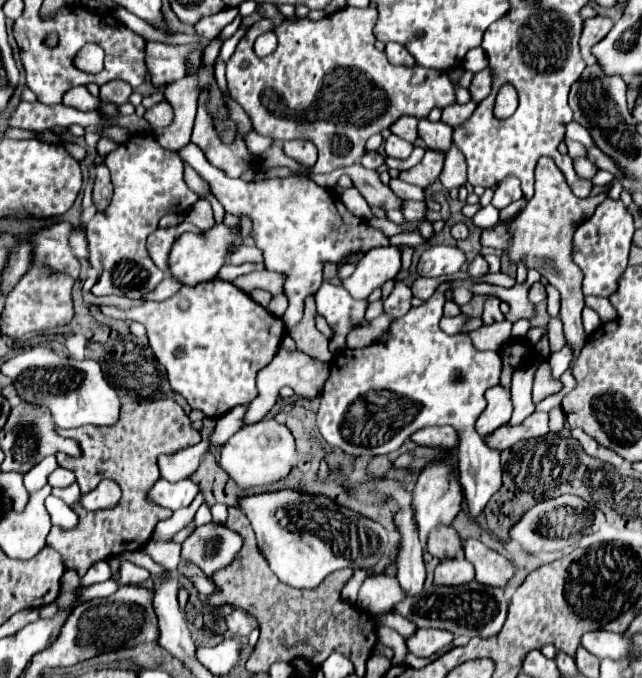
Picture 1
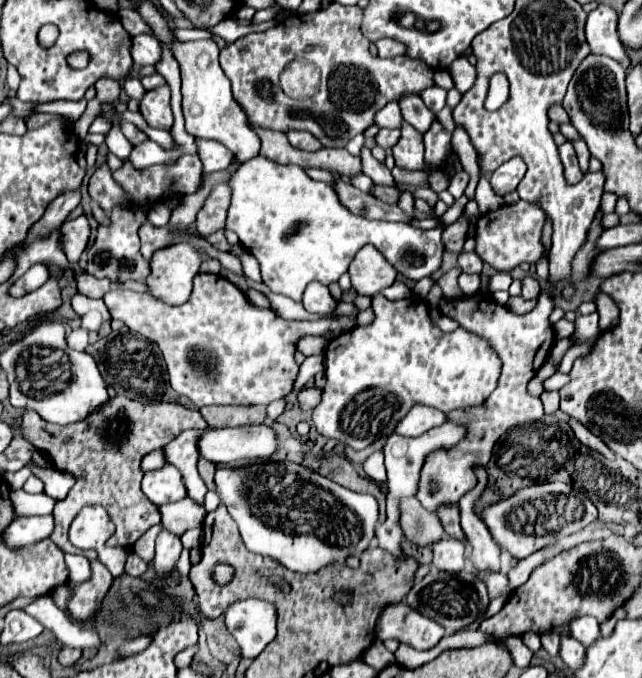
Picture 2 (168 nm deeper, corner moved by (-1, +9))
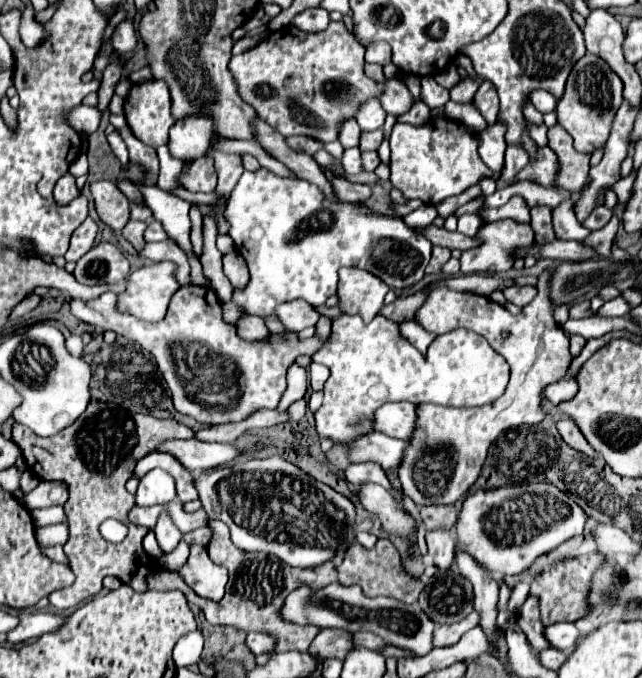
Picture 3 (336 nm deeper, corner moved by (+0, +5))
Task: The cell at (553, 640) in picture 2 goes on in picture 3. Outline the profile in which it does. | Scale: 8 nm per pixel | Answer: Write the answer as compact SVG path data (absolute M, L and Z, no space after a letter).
M528 598L520 610L518 610L518 626L522 628L522 632L528 636L530 646L536 652L542 652L546 648L550 648L550 642L546 642L546 636L542 636L542 622L540 622L540 614L538 614L538 602L536 598Z

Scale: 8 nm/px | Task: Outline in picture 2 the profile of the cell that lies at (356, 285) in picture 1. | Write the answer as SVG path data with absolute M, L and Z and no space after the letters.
M365 246L351 262L349 276L351 286L357 294L373 296L391 286L397 278L397 272L391 264L387 264L387 260L383 260L383 256L373 246Z

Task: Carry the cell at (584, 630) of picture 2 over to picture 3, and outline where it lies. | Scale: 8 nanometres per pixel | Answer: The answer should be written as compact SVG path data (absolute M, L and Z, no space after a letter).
M558 622L546 628L546 638L550 640L550 644L566 654L572 654L572 650L578 646L578 642L584 638L584 634L576 628L576 624L572 622Z

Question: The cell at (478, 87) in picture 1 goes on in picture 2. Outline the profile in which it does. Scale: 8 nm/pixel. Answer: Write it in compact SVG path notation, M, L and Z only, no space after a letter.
M465 56L457 58L457 60L447 68L447 72L451 74L451 78L453 78L453 82L455 82L455 88L457 88L461 94L465 94L465 92L473 86L473 82L475 82L475 66L471 66Z

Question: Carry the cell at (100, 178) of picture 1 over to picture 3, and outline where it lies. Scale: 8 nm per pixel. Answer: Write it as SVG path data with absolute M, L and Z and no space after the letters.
M112 180L92 182L90 192L92 192L100 220L108 224L112 230L122 230L130 220L130 202L120 192L116 182Z

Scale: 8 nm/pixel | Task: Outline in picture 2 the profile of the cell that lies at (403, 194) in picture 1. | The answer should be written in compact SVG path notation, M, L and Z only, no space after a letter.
M367 146L361 148L359 158L361 158L363 174L367 174L375 184L381 184L381 186L397 186L395 180L393 180L393 176L391 176L391 172L387 170L387 166L385 166L383 162L375 160L375 158L371 156L371 150L369 150Z

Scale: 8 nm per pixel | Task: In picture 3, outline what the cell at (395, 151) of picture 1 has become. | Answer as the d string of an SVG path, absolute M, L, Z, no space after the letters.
M374 130L374 132L364 132L360 138L360 150L378 150L378 146L382 144L384 134L382 130Z

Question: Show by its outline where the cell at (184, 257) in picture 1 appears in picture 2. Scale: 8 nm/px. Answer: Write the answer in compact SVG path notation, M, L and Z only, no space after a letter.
M191 244L161 248L151 258L151 272L145 278L147 292L171 306L183 304L191 294L191 282L199 274L201 256Z

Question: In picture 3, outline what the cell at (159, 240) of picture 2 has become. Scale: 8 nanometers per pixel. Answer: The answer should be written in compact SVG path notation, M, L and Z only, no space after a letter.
M130 220L124 226L124 230L122 230L122 234L126 236L126 240L130 240L138 252L144 250L144 246L146 246L144 230L146 230L146 222L138 222L138 220Z

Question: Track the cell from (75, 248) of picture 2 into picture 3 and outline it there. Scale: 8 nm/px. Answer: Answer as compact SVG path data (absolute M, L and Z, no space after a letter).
M88 216L74 232L72 232L72 240L70 240L70 248L66 252L66 262L78 262L78 258L82 258L92 246L94 246L94 238L96 238L98 226L96 222Z

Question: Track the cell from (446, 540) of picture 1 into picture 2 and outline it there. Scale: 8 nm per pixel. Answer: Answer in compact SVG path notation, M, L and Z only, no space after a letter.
M417 498L399 500L399 524L405 538L417 546L429 546L443 538L437 514L425 510Z

